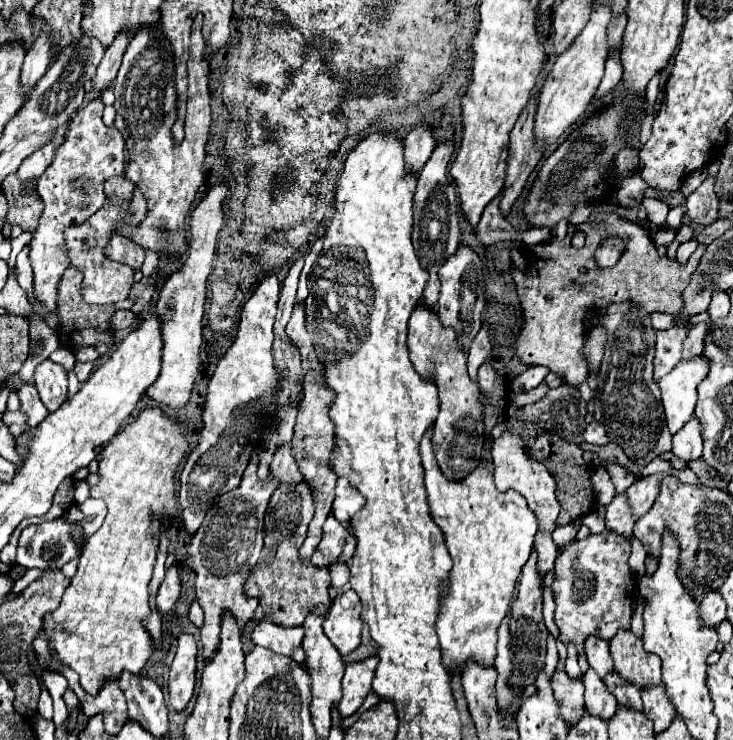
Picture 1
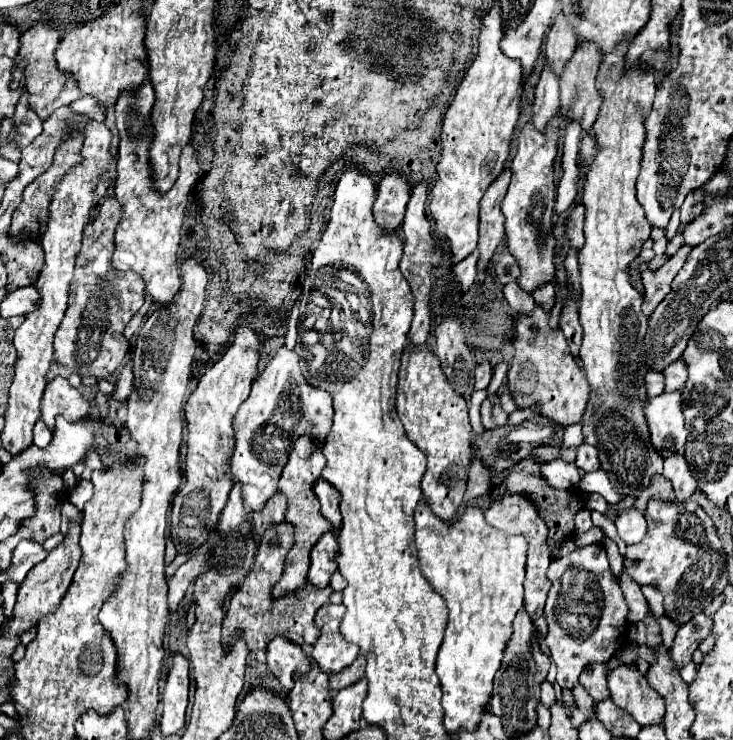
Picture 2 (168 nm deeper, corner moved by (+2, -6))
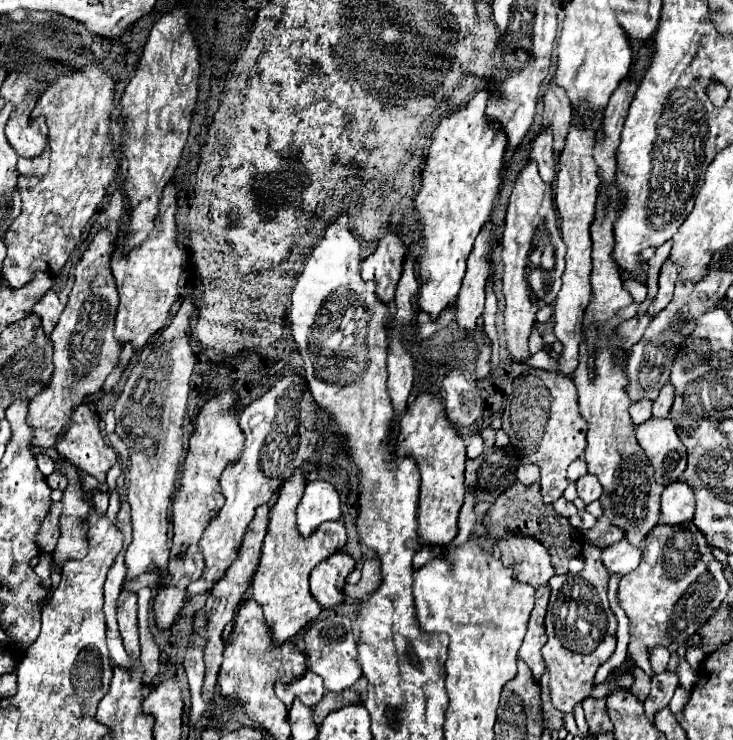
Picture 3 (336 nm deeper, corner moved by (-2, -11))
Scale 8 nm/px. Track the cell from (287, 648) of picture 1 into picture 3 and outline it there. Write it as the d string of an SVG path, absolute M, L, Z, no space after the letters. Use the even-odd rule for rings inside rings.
M306 672L300 680L296 680L296 684L288 684L288 688L284 688L284 684L278 684L276 696L286 704L286 708L290 708L294 700L300 700L308 708L314 708L324 696L324 686L320 676Z

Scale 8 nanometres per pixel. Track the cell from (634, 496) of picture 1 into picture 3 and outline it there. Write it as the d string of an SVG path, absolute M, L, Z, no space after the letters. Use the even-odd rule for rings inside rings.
M620 540L618 544L606 546L602 550L602 564L606 566L608 574L618 574L618 576L626 576L632 570L638 568L640 562L640 548L632 548L626 540Z

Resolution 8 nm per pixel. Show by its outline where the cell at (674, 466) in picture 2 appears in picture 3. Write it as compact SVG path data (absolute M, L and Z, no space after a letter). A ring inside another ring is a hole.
M676 482L670 484L668 488L664 488L662 492L662 524L668 526L684 526L692 522L694 516L694 492L688 490L688 484L684 482Z

